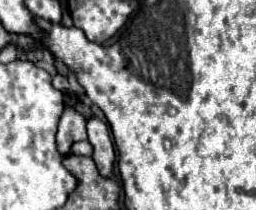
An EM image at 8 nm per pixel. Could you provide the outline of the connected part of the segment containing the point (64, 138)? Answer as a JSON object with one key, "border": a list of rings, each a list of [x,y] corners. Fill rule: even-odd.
{"border":[[[73,107],[65,108],[57,133],[57,149],[61,154],[67,155],[73,142],[87,139],[86,123],[85,117]]]}

